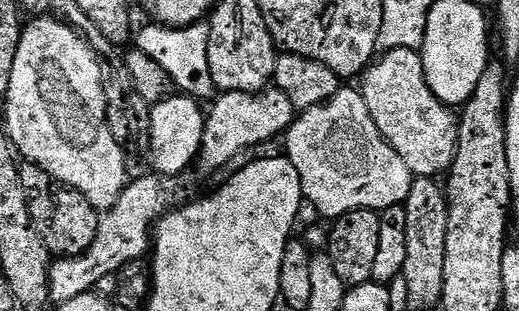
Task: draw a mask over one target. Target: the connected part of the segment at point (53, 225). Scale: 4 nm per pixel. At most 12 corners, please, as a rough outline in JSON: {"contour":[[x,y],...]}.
{"contour":[[31,162],[20,165],[31,223],[47,253],[76,258],[100,211]]}

